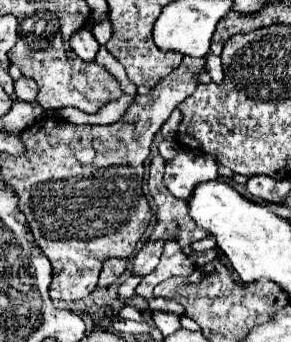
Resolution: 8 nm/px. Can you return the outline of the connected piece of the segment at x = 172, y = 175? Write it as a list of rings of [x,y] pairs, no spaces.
[[[179,152],[165,166],[165,186],[179,200],[189,200],[201,182],[217,178],[217,162],[209,154]]]

